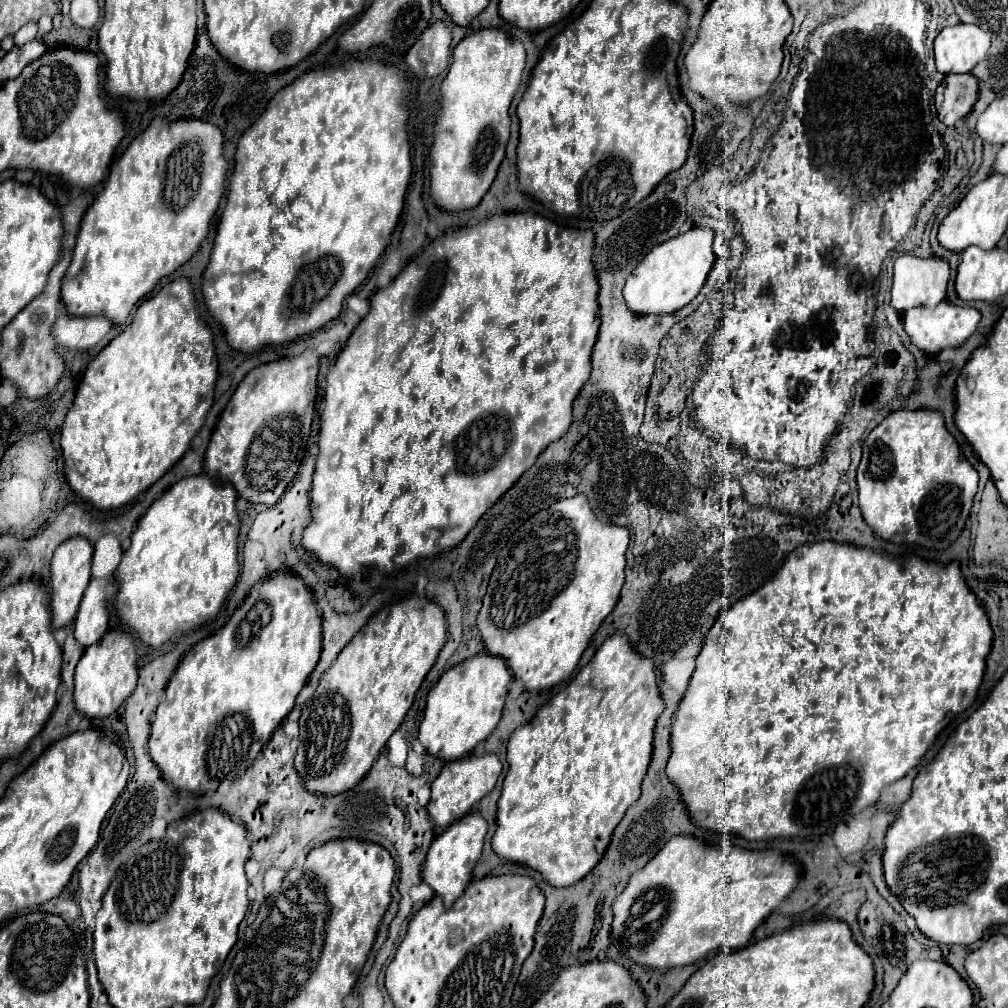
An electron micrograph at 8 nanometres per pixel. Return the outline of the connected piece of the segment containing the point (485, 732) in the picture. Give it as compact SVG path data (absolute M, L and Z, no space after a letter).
M476 654L452 666L430 690L418 740L428 754L450 762L466 756L476 744L484 742L500 722L508 682L512 680L508 664L492 654Z

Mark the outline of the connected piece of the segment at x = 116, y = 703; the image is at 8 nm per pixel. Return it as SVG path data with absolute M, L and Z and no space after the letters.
M110 630L98 644L92 644L84 650L82 660L78 662L74 676L74 702L78 712L86 718L108 718L114 714L126 698L134 692L138 682L136 668L136 646L130 634L120 630Z

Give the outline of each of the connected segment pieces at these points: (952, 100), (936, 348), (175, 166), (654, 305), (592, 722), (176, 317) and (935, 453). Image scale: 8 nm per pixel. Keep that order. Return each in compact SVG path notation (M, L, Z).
M950 74L936 88L934 104L940 122L954 126L956 120L966 118L978 98L978 80L974 74Z
M940 302L936 308L912 308L906 310L902 314L902 322L904 322L904 330L910 338L910 342L920 348L926 354L938 354L944 348L958 348L962 346L976 330L978 322L980 322L980 314L974 308L968 306L954 306L950 302Z
M156 118L146 132L138 134L122 158L112 164L110 176L96 202L88 208L76 236L72 262L62 278L62 304L74 316L106 316L124 324L132 308L176 268L186 264L206 238L210 220L224 194L226 160L222 158L222 132L202 120L166 122Z
M694 226L652 248L626 280L624 298L628 308L636 314L672 314L692 302L716 260L712 244L714 232L710 228Z
M624 634L608 636L570 686L510 736L510 768L498 800L498 828L492 836L492 848L498 858L540 872L550 886L572 886L582 880L604 856L610 836L628 806L640 798L642 780L652 760L654 726L662 710L664 702L658 692L652 660L642 658Z
M186 278L174 280L170 284L166 284L154 298L144 300L136 314L132 324L120 334L116 336L86 368L82 384L78 386L78 398L74 398L72 408L66 414L64 426L62 426L62 456L64 456L64 474L66 480L70 484L70 488L86 502L94 504L96 510L114 510L120 508L128 502L132 502L138 494L146 492L154 482L158 482L188 450L190 440L196 436L196 432L204 426L206 420L206 412L210 410L210 406L214 404L214 384L218 378L218 362L214 366L214 342L212 342L212 332L210 328L204 324L202 318L198 318L198 310L196 310L196 302L194 302L194 292L192 292L192 284Z
M898 410L868 434L856 484L860 512L878 538L944 550L966 528L978 490L978 472L962 456L940 412Z

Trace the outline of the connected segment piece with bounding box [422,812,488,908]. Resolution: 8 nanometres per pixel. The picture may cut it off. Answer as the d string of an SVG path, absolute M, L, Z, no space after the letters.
M480 812L466 814L462 820L456 820L450 828L446 828L440 836L434 838L428 856L424 860L422 868L422 880L444 900L446 908L454 904L458 896L462 896L464 888L472 880L472 868L478 862L484 846L484 836L486 836L486 820L482 818Z

